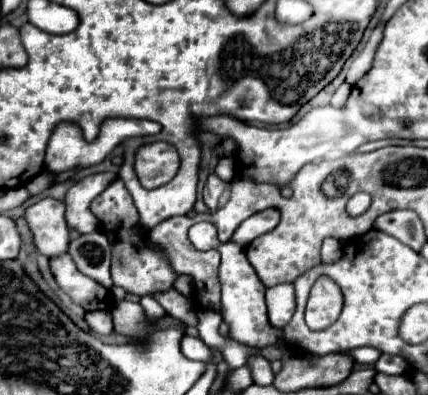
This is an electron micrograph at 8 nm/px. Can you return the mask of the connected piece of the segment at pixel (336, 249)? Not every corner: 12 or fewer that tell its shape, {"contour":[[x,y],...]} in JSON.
{"contour":[[332,237],[326,238],[321,247],[325,263],[339,259],[342,243]]}

